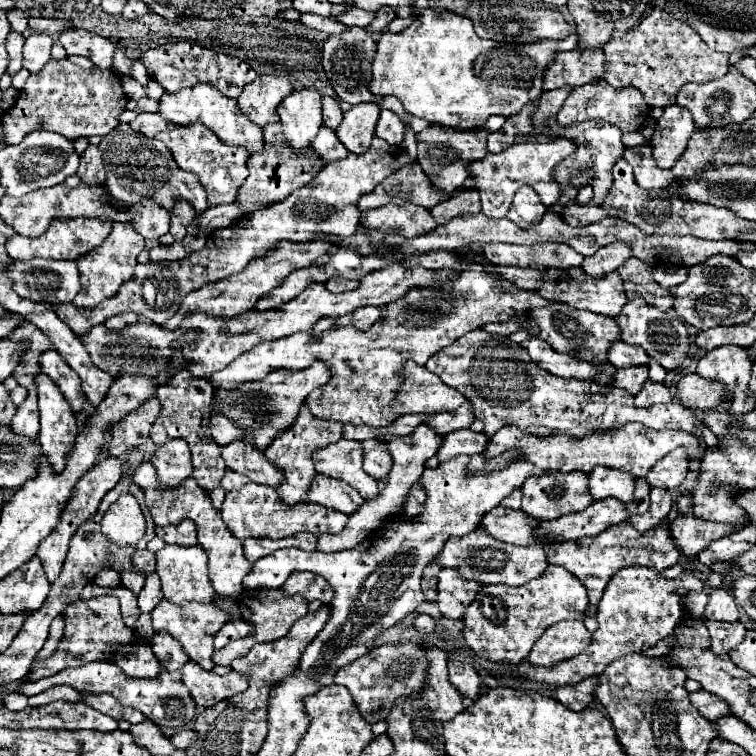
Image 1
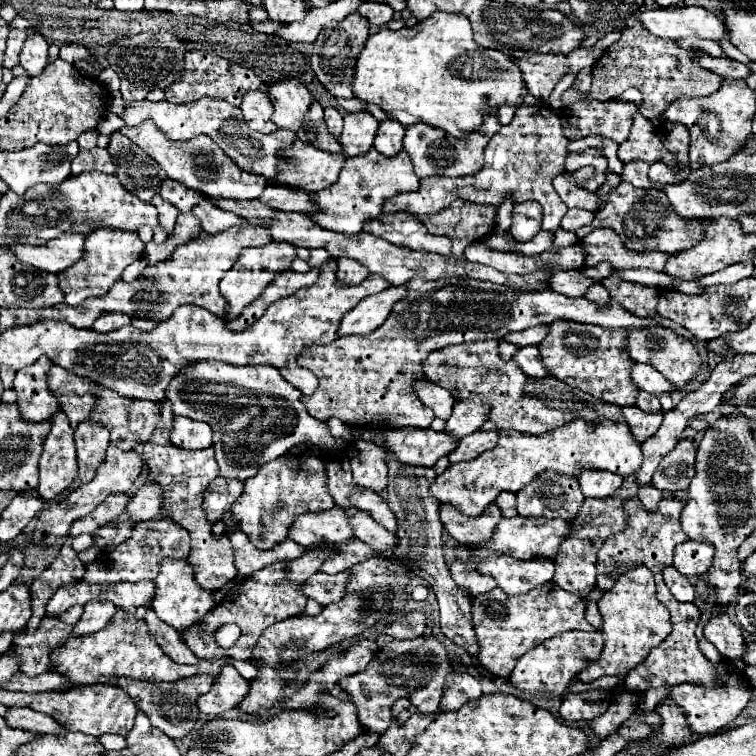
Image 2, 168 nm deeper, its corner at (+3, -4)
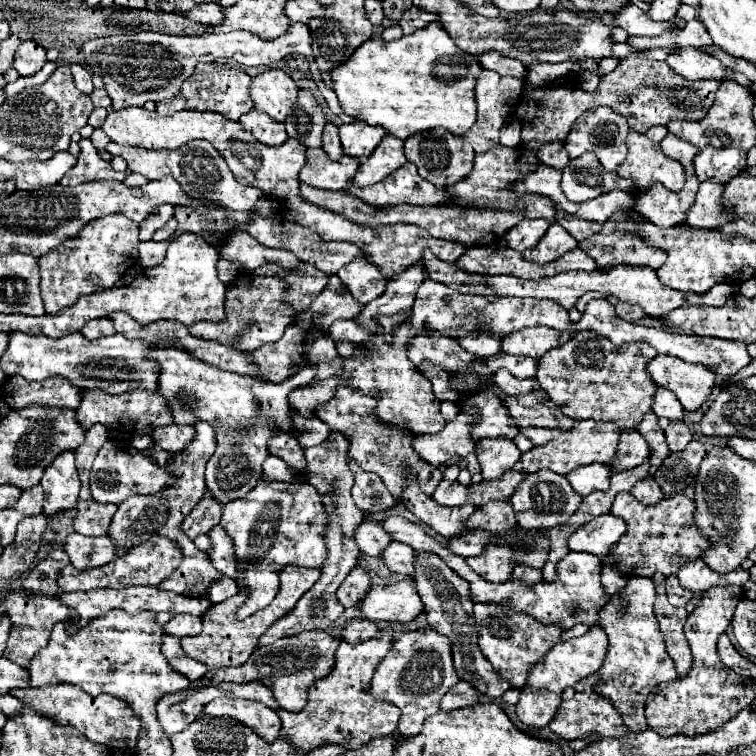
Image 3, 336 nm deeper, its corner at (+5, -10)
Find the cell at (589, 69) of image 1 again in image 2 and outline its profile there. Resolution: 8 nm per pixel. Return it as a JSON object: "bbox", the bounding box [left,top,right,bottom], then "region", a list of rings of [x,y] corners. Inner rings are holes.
{"bbox":[517,54,567,100],"region":[[[533,54],[517,60],[529,92],[537,100],[547,100],[555,84],[567,72],[563,54]]]}

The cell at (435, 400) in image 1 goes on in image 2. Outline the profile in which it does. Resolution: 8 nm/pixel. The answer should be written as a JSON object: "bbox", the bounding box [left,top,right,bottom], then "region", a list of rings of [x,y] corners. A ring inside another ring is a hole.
{"bbox":[415,380,455,420],"region":[[[421,380],[421,382],[415,382],[415,390],[417,390],[419,400],[421,400],[427,408],[431,408],[437,418],[447,420],[447,418],[451,416],[455,398],[453,398],[445,388],[441,388],[441,386],[433,384],[433,382]]]}

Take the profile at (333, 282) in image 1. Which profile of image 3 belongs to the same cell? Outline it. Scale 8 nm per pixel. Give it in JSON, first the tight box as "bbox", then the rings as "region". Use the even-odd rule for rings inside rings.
{"bbox":[337,260,387,304],"region":[[[367,260],[349,262],[345,268],[341,268],[341,272],[337,272],[337,276],[361,304],[367,304],[369,300],[381,296],[387,286],[379,268],[373,268],[373,264],[369,264]]]}

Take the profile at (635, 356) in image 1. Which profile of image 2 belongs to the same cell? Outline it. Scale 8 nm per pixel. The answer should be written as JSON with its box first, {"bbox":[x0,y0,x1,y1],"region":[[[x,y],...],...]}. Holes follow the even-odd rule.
{"bbox":[631,362,675,396],"region":[[[637,362],[631,366],[631,378],[635,378],[637,386],[653,396],[661,396],[661,394],[671,394],[675,392],[675,386],[671,382],[667,382],[667,378],[663,378],[653,366],[639,366]]]}

